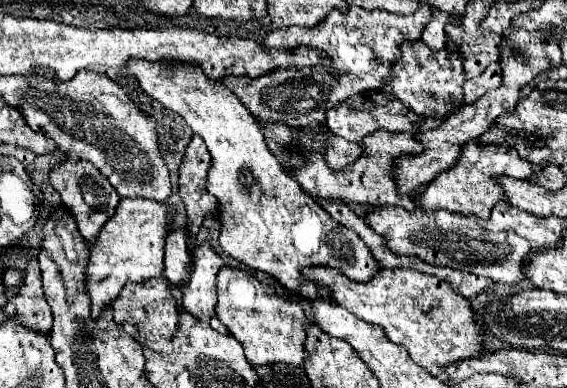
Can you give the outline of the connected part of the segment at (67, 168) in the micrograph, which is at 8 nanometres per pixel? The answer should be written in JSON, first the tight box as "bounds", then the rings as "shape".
{"bounds":[49,160,121,242],"shape":[[[65,160],[59,166],[55,166],[49,172],[49,182],[59,192],[67,210],[75,216],[79,232],[87,238],[87,242],[95,242],[95,236],[99,234],[101,226],[107,222],[107,218],[111,218],[111,214],[115,212],[115,208],[121,200],[117,190],[91,162],[81,162],[81,160],[75,160],[75,162]]]}

